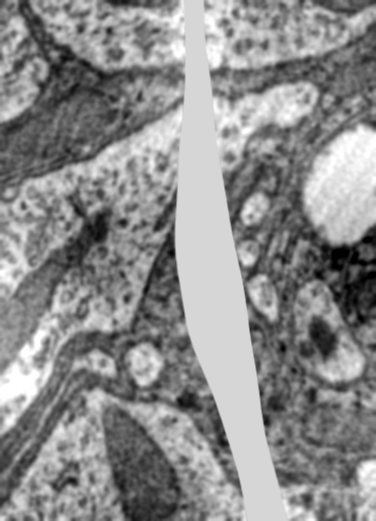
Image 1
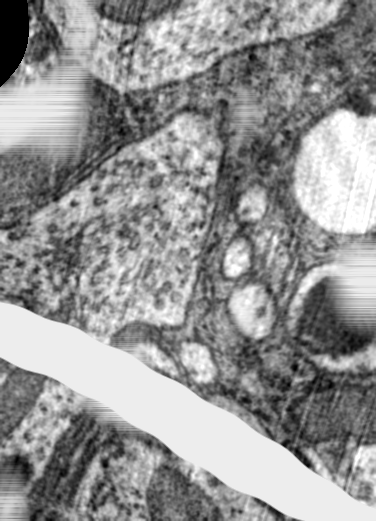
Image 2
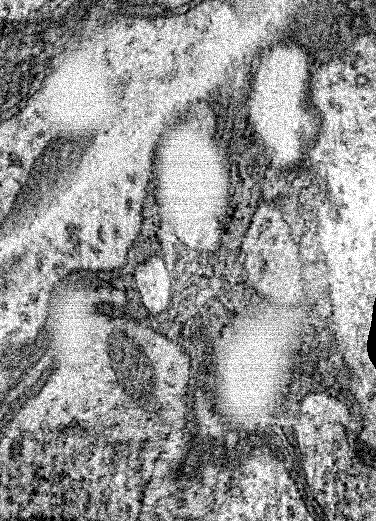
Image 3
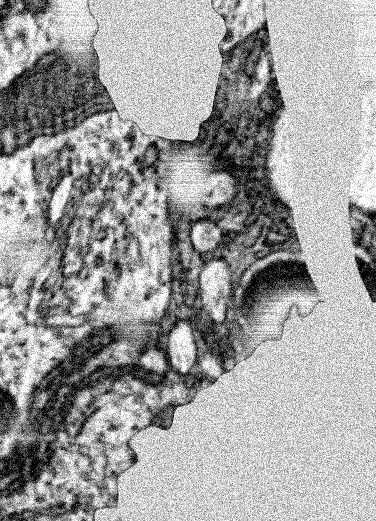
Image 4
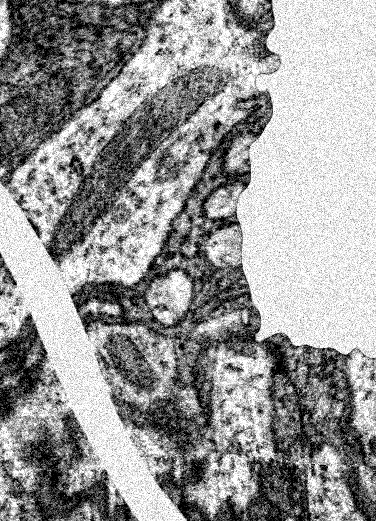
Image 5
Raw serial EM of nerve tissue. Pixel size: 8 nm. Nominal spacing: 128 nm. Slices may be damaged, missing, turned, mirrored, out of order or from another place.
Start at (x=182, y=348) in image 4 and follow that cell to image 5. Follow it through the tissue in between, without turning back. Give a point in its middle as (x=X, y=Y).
(x=170, y=294)

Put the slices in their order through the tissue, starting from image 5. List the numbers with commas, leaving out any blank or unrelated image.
5, 3, 1, 2, 4

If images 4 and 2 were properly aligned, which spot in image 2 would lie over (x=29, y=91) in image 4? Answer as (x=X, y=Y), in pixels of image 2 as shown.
(x=27, y=162)

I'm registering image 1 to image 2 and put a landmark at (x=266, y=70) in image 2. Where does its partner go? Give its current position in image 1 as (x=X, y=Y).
(x=288, y=90)

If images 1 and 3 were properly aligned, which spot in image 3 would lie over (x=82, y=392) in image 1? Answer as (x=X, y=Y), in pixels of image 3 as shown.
(x=94, y=340)

